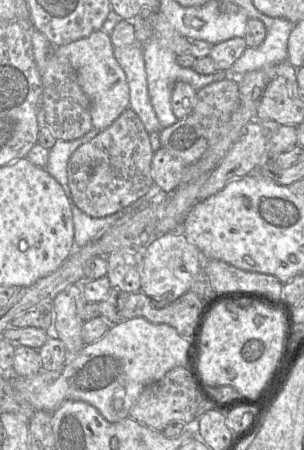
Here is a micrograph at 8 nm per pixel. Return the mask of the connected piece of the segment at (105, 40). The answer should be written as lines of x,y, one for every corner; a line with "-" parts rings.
103,30
94,31
89,36
69,44
54,47
56,55
66,58
76,71
79,85
91,102
93,128
100,131
109,127
129,108
129,86
126,74
114,56
114,48
111,36

